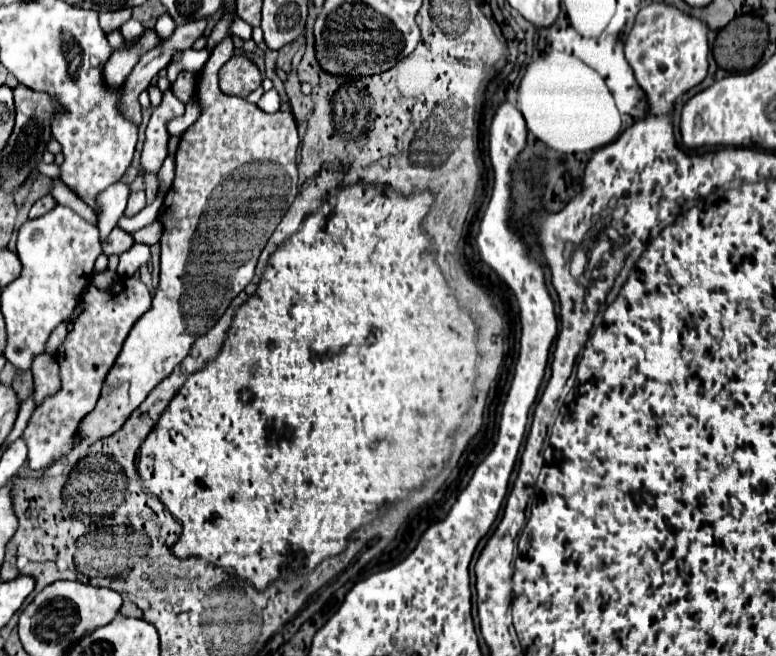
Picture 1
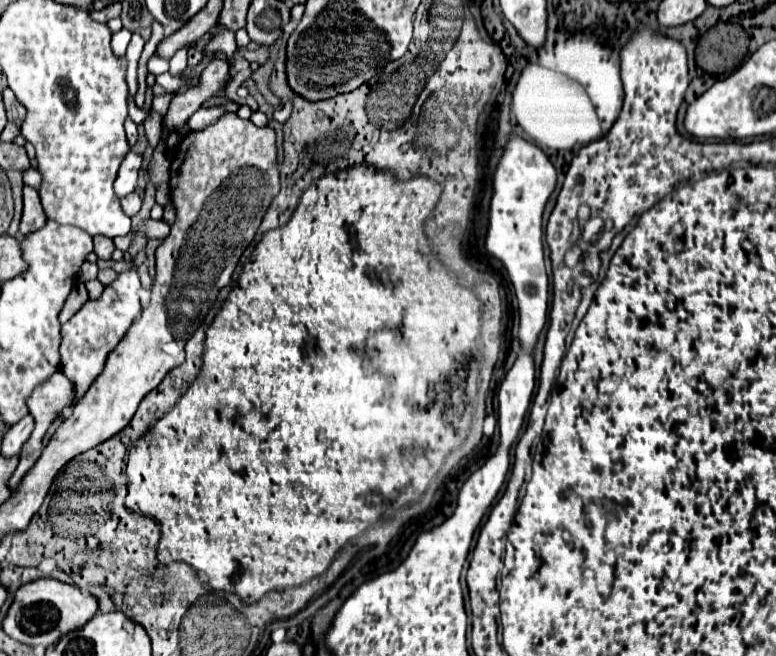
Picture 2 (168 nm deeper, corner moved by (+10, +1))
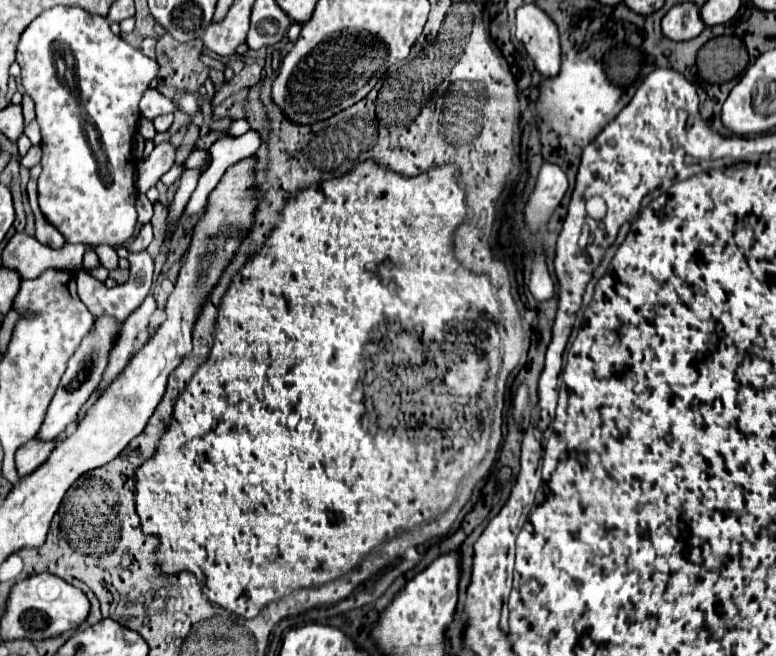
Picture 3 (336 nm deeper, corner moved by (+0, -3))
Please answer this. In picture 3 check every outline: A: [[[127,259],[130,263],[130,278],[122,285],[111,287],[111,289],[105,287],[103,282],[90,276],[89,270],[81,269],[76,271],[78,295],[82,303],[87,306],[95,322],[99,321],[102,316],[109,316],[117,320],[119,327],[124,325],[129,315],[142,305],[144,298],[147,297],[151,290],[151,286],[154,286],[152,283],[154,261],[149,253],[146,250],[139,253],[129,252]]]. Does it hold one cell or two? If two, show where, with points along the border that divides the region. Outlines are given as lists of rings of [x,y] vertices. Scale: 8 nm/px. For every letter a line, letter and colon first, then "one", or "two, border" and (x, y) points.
A: one

